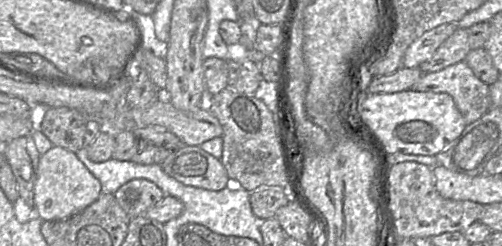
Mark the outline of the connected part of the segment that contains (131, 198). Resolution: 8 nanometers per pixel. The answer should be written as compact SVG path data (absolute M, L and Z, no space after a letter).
M133 179L122 185L113 195L129 218L144 216L147 209L164 197L162 190L146 179Z

